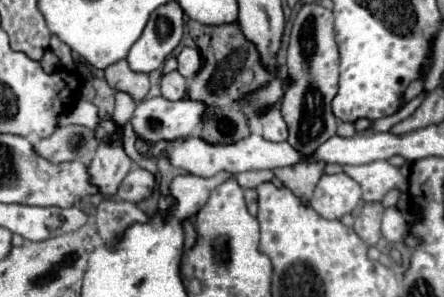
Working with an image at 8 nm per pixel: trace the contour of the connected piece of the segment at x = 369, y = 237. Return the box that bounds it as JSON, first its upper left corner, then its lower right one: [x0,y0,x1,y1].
[357,202,383,246]

